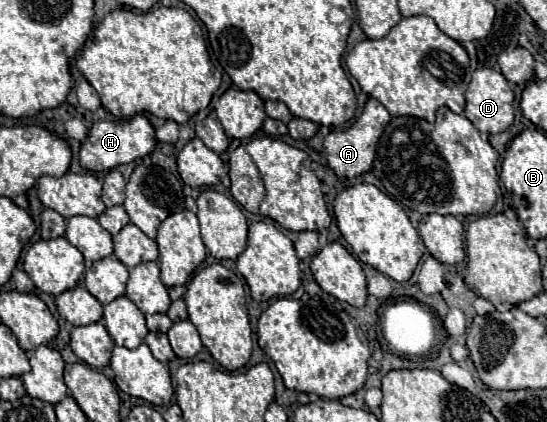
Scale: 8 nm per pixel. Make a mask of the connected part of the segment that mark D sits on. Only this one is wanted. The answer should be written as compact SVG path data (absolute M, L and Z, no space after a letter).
M478 68L472 74L472 80L466 88L466 108L464 116L482 132L482 134L500 134L514 122L514 92L508 80L494 68Z

